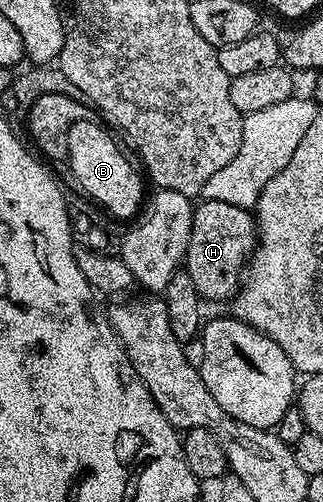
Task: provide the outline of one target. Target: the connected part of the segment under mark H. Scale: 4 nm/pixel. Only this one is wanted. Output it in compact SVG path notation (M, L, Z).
M201 199L193 208L191 221L191 239L187 241L187 253L183 269L190 275L192 284L198 291L200 298L232 300L237 293L237 288L243 278L243 272L253 254L257 242L257 224L254 216L246 208L239 205L227 205L227 201L211 201Z

